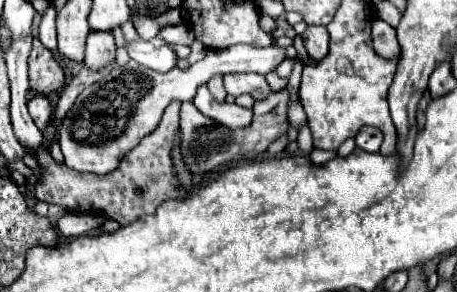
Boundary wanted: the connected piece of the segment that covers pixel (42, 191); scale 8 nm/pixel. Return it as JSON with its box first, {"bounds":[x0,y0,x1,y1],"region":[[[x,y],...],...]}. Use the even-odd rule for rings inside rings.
{"bounds":[35,101,185,225],"region":[[[171,101],[163,113],[159,127],[147,135],[127,159],[111,173],[111,175],[95,175],[95,173],[77,173],[65,165],[53,161],[49,151],[37,151],[35,157],[43,167],[41,185],[37,185],[35,195],[39,201],[57,203],[71,211],[101,211],[101,215],[115,219],[119,225],[129,225],[141,215],[153,213],[167,199],[183,199],[185,191],[175,183],[173,167],[169,165],[169,147],[175,131],[179,129],[179,101]],[[169,173],[171,173],[171,193],[169,193]]]}

